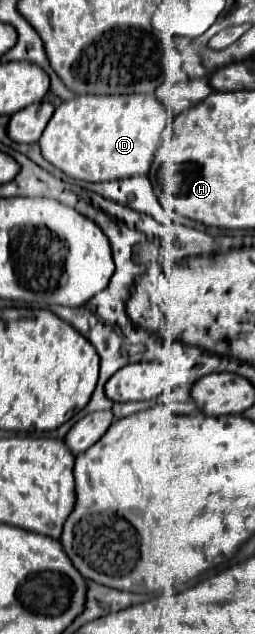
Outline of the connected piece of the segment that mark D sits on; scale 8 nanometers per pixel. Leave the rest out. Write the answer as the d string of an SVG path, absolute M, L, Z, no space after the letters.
M82 94L56 108L40 138L42 156L64 174L86 182L146 174L154 160L154 152L158 150L162 132L172 118L170 110L154 94Z

